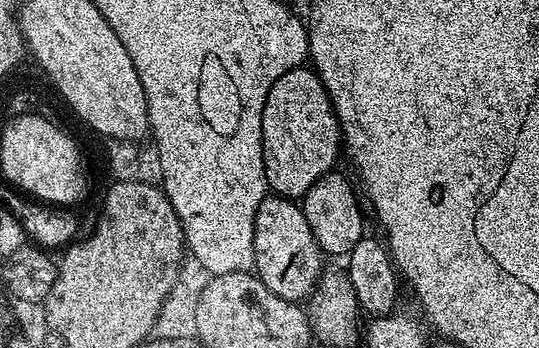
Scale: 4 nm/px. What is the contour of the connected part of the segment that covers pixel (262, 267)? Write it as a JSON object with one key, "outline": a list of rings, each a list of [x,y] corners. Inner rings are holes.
{"outline":[[[269,196],[262,200],[254,222],[254,273],[275,296],[294,303],[311,298],[326,269],[326,255],[304,215],[303,205],[291,198]]]}

